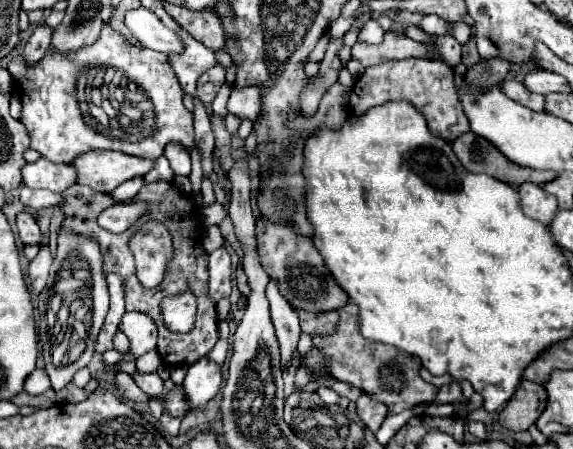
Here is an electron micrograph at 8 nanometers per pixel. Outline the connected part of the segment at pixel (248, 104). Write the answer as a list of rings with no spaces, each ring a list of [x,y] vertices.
[[[255,84],[255,86],[245,86],[245,88],[233,88],[231,98],[229,98],[229,112],[239,116],[239,118],[251,118],[255,120],[259,110],[261,110],[261,102],[263,102],[263,90],[267,86],[263,84]]]

